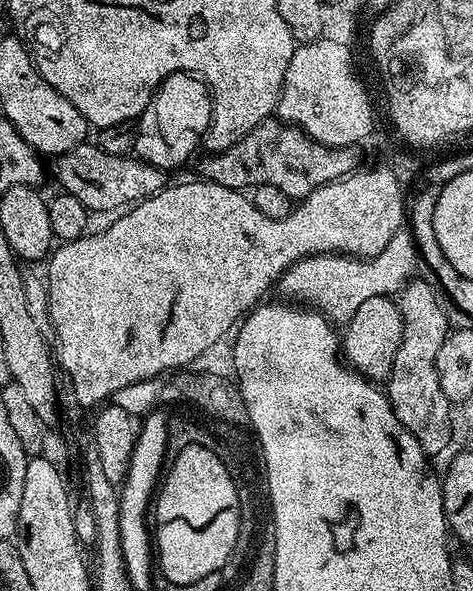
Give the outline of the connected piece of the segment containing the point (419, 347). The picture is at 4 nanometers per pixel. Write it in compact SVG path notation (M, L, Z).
M411 281L402 288L397 300L404 321L404 333L400 349L396 349L396 361L390 370L388 394L390 404L398 420L420 441L427 456L435 457L450 443L450 411L452 404L440 389L440 377L436 377L436 353L444 345L448 334L446 315L438 304L439 292L426 283Z

